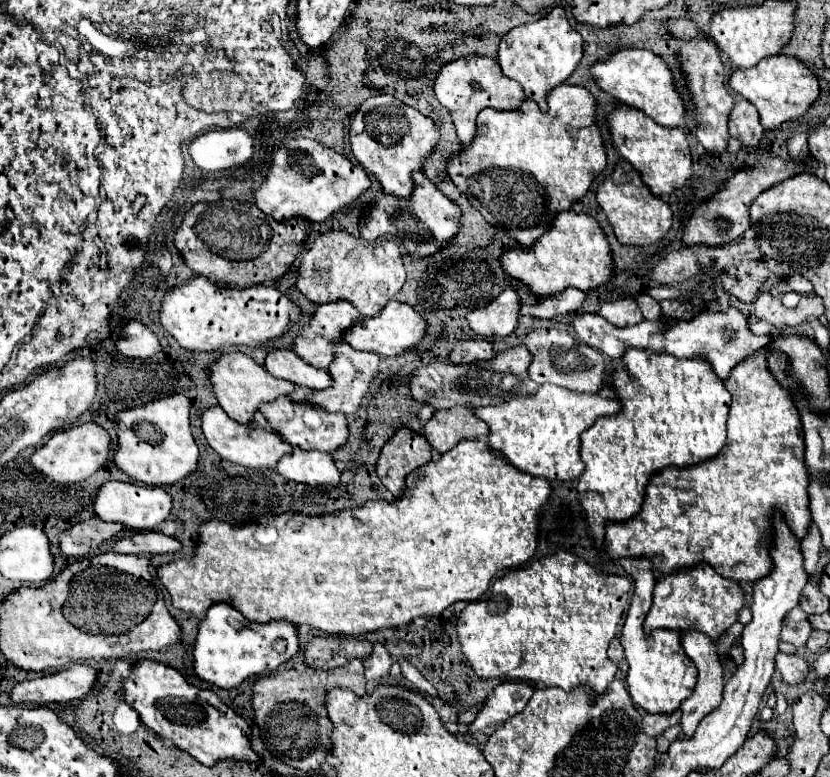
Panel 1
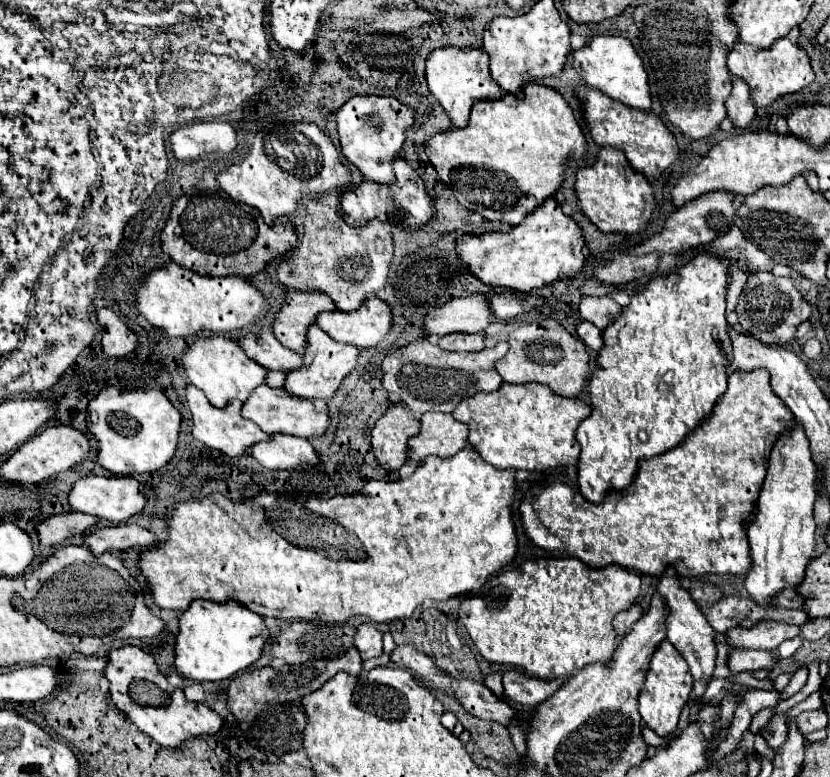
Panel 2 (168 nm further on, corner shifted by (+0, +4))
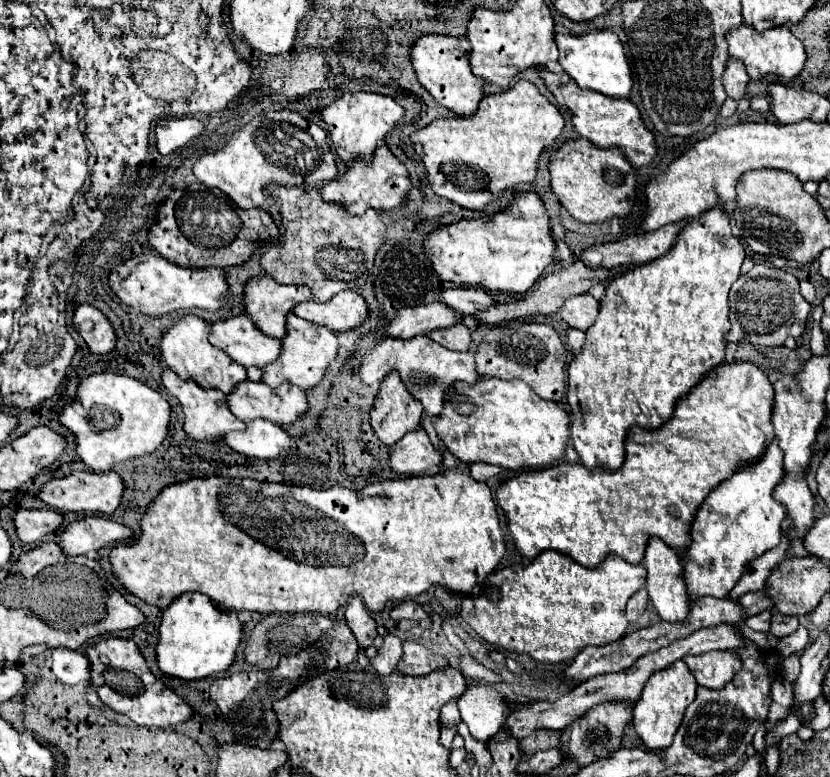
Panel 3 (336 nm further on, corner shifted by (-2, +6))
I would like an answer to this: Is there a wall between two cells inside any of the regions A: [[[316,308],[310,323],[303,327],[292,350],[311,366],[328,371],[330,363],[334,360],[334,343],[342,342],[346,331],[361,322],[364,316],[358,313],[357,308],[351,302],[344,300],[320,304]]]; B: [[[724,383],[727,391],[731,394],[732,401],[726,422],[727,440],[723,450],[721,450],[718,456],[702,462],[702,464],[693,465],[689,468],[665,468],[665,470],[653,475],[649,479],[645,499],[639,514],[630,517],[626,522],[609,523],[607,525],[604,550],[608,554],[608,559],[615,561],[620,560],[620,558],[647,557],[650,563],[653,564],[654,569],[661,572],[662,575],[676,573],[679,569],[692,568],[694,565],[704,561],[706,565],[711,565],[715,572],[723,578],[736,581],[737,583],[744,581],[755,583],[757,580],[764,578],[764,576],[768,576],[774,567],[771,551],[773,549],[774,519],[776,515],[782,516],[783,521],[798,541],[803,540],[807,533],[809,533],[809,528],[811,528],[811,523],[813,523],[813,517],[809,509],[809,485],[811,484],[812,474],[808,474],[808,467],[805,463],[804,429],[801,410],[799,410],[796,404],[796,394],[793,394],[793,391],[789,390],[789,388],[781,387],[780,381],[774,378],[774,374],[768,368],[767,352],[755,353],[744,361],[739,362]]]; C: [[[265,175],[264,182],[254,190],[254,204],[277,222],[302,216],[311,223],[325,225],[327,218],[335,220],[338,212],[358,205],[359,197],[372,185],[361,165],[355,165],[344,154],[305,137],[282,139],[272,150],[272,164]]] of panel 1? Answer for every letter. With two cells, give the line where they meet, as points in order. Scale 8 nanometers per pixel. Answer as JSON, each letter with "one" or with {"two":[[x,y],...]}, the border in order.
{"A":"one","B":"one","C":"one"}

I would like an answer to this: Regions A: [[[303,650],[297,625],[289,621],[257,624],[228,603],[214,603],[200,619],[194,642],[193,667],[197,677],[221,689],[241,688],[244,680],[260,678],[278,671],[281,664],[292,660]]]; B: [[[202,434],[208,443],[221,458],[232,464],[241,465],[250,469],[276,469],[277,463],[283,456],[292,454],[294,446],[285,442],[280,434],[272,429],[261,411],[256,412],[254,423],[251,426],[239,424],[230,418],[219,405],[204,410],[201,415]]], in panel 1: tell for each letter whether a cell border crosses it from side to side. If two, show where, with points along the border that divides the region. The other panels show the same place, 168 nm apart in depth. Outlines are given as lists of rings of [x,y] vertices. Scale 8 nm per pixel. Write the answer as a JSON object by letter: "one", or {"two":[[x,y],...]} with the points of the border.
{"A":"one","B":"one"}

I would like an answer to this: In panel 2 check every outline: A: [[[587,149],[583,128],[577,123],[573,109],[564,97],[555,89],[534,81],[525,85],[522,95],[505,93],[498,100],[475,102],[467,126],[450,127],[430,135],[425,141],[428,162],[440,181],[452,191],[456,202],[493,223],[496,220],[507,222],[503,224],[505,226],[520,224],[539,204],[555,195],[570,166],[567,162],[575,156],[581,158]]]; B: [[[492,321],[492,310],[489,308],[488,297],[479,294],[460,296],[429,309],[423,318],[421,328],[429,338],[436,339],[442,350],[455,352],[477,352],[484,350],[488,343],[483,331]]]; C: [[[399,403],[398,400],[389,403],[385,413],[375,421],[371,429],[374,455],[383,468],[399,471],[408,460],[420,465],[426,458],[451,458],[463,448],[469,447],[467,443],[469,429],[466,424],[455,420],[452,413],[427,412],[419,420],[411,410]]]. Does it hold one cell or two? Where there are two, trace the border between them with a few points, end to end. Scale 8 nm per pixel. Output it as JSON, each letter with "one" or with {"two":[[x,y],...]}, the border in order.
{"A":"one","B":{"two":[[482,333],[480,331],[471,333],[458,331],[446,333],[435,338]]},"C":{"two":[[420,420],[419,431],[407,441],[407,460]]}}

